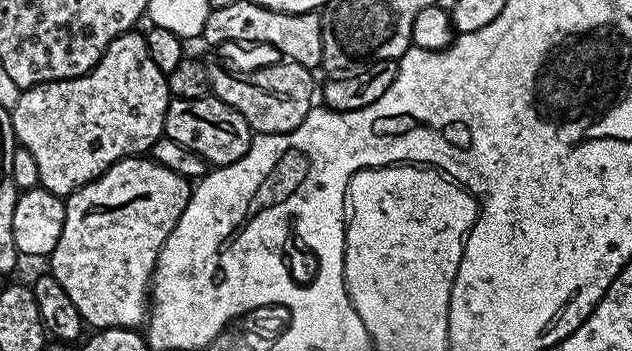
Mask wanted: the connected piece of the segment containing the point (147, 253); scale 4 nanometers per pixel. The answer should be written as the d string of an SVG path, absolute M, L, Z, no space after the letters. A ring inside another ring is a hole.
M130 157L111 164L99 178L92 179L64 200L62 232L53 253L48 256L48 270L55 281L63 285L67 297L71 297L75 309L79 309L82 320L88 326L90 323L90 328L137 329L146 322L153 270L171 229L179 221L183 209L187 209L190 190L190 180L179 173L171 173L171 169L163 169L163 165L154 163L152 158Z

